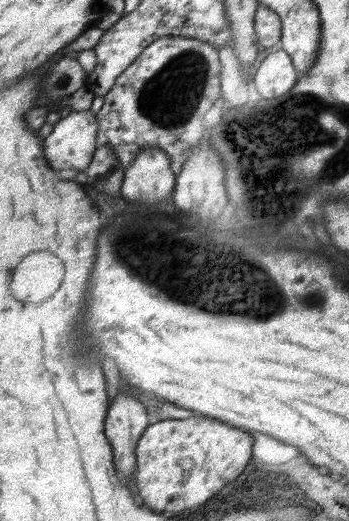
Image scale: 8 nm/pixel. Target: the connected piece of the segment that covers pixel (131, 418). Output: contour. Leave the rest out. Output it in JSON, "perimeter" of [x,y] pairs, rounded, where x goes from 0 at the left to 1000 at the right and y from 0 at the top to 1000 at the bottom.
{"perimeter":[[[367,758],[327,764],[307,800],[304,829],[330,860],[332,904],[344,904],[344,919],[355,927],[390,908],[390,856],[427,816],[418,781],[407,772]]]}

